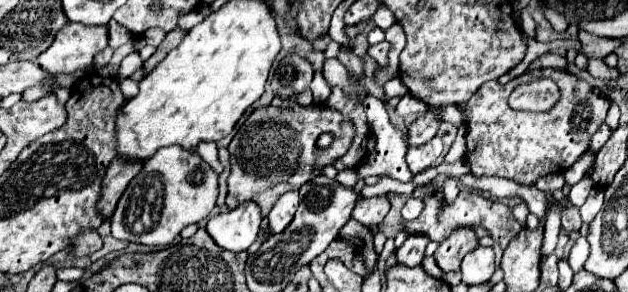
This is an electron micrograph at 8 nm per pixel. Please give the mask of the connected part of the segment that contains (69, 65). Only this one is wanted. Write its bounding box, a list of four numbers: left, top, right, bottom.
[36,23,108,75]

